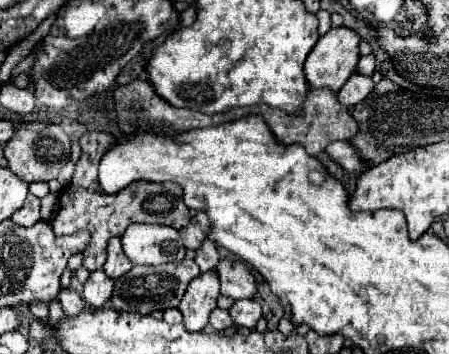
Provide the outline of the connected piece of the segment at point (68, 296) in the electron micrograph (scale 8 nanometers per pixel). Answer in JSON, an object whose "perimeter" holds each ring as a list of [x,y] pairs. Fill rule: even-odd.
{"perimeter":[[[71,289],[59,291],[59,299],[61,299],[61,305],[67,315],[77,315],[83,309],[83,301],[77,291],[71,291]]]}

